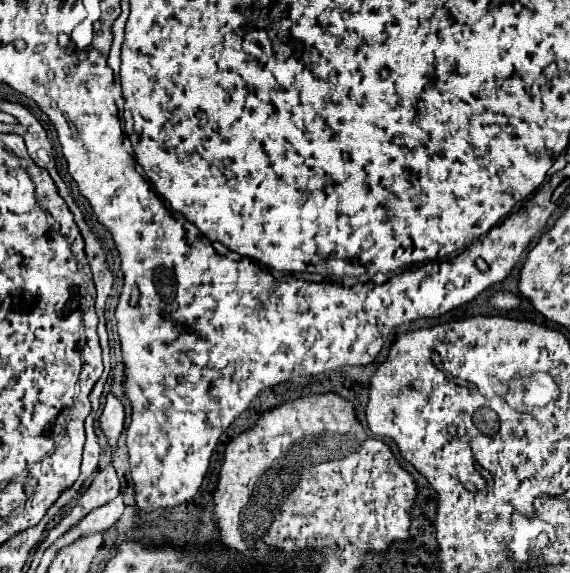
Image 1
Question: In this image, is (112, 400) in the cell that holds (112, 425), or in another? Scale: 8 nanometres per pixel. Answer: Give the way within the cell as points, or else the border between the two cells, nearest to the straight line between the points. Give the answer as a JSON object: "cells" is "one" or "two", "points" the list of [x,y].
{"cells":"one","points":[[108,413]]}

